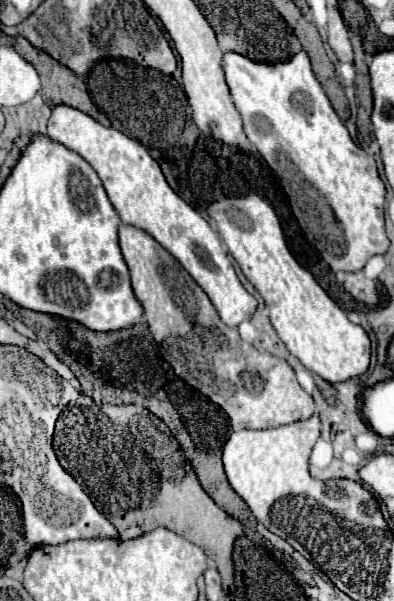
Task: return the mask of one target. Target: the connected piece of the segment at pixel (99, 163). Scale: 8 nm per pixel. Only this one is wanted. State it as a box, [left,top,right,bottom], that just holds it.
[48,105,258,327]

